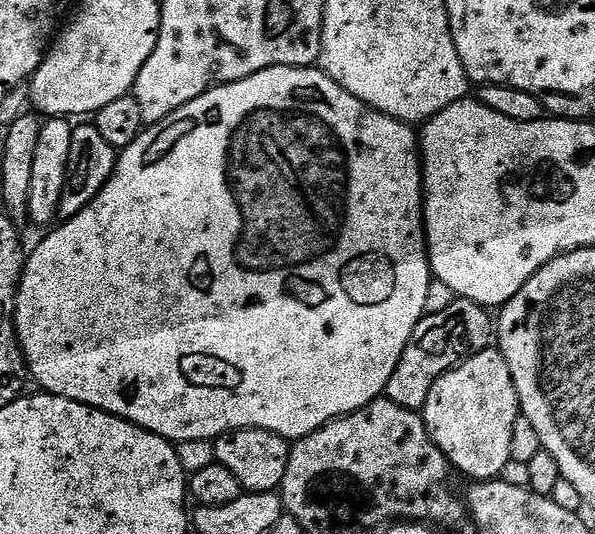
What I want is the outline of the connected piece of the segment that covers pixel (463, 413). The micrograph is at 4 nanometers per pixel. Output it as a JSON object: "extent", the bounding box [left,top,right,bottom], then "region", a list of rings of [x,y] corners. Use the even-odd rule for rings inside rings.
{"extent":[423,349,519,480],"region":[[[500,349],[473,354],[439,376],[423,411],[431,440],[443,452],[454,471],[462,470],[469,480],[493,480],[505,470],[513,450],[513,425],[519,422],[517,389],[511,368]]]}

